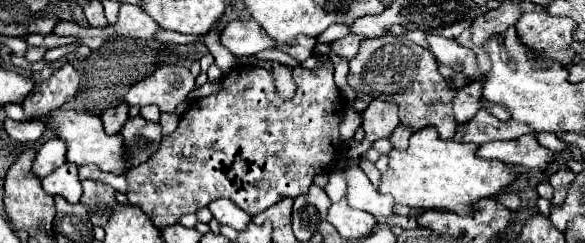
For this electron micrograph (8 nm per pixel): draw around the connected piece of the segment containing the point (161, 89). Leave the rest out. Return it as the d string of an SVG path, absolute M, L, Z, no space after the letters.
M161 66L155 70L155 74L131 86L125 100L129 106L137 108L155 104L161 112L175 112L177 104L181 104L193 88L195 78L191 76L189 68Z

